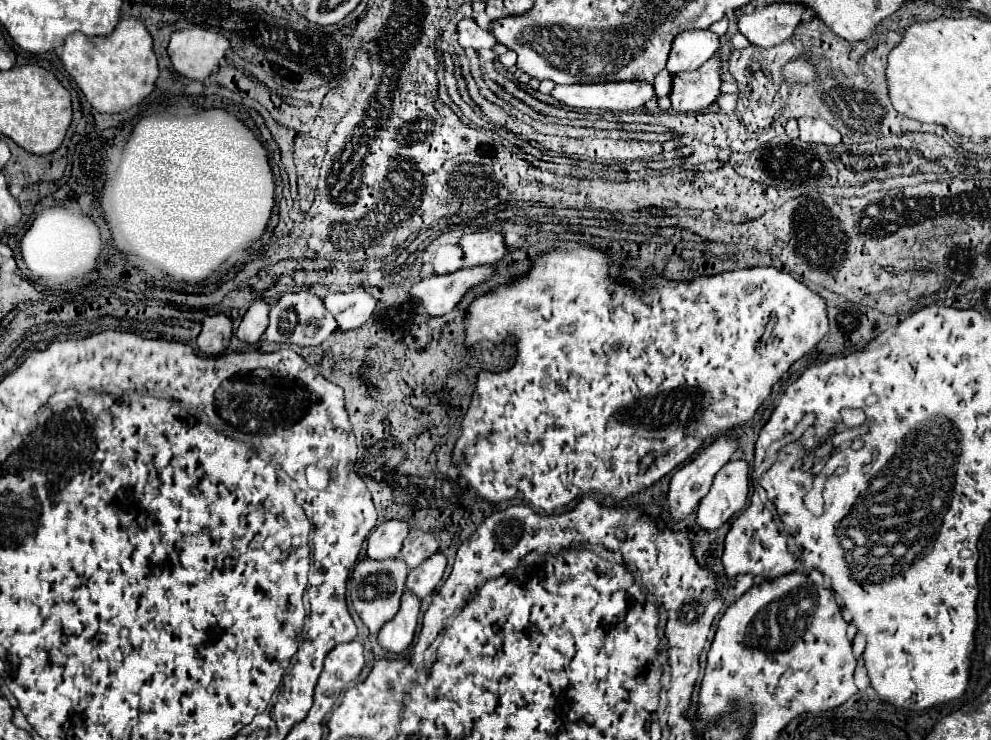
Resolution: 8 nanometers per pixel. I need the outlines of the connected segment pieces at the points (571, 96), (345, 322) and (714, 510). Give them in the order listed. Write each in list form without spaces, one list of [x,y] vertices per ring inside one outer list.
[[[611,81],[591,85],[557,85],[551,95],[575,109],[633,111],[655,97],[655,89],[645,81]]]
[[[355,289],[349,293],[331,293],[323,301],[325,301],[325,307],[329,309],[329,313],[339,323],[341,331],[361,327],[373,315],[375,303],[377,303],[363,289]]]
[[[735,459],[721,467],[715,475],[711,491],[701,499],[697,507],[697,527],[703,531],[717,531],[739,509],[745,507],[749,493],[749,467],[745,461]]]

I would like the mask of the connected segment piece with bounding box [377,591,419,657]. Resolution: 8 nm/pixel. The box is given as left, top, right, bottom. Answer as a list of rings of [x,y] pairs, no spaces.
[[[405,591],[405,595],[401,597],[401,609],[397,617],[385,623],[385,627],[381,627],[377,635],[377,643],[381,645],[387,657],[401,655],[409,649],[415,637],[417,619],[419,619],[419,599],[413,599],[413,595]]]

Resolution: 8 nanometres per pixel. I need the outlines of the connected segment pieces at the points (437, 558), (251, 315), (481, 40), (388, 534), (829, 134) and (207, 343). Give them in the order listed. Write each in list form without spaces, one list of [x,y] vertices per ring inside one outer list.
[[[441,553],[433,555],[433,559],[427,559],[425,563],[421,563],[421,567],[411,569],[407,575],[407,591],[413,593],[419,599],[429,597],[437,583],[441,581],[445,571],[445,557]]]
[[[255,301],[241,319],[237,337],[243,343],[257,343],[269,325],[269,305],[265,301]]]
[[[463,19],[457,27],[457,39],[459,39],[459,45],[463,49],[493,49],[497,45],[497,39],[489,33],[489,31],[483,31],[475,19]]]
[[[385,521],[367,539],[369,559],[395,559],[401,553],[403,541],[409,535],[409,525],[405,521]]]
[[[803,117],[799,119],[799,139],[807,143],[823,143],[823,145],[839,145],[841,143],[841,133],[833,129],[829,123],[823,119],[811,119]]]
[[[213,315],[203,319],[203,329],[197,337],[197,347],[203,355],[221,355],[231,341],[233,325],[225,315]]]

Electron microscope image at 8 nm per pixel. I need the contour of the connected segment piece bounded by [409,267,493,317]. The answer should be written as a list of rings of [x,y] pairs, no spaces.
[[[469,267],[447,275],[433,275],[415,283],[409,289],[409,295],[419,299],[429,315],[439,317],[447,315],[471,287],[489,279],[491,275],[491,267]]]

